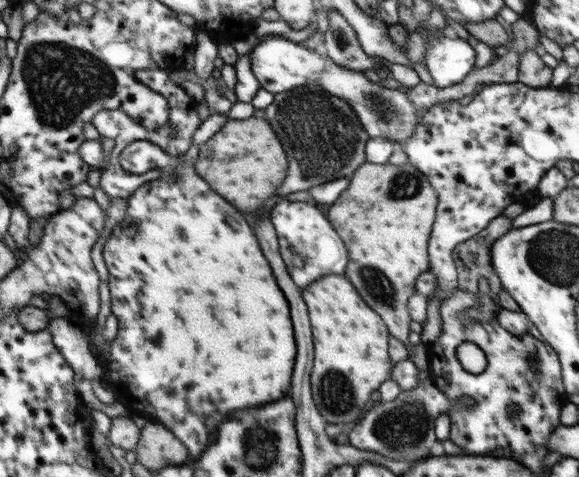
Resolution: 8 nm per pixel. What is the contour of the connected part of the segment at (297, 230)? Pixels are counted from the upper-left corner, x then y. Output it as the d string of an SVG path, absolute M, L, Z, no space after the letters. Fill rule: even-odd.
M281 201L271 209L271 221L279 237L281 257L289 269L291 279L295 281L299 289L305 289L309 283L313 283L315 279L323 275L345 273L347 249L319 207L309 205L309 203L299 203L299 201L293 201L293 203ZM303 261L307 261L305 267L303 265L295 267L295 263L303 263Z

